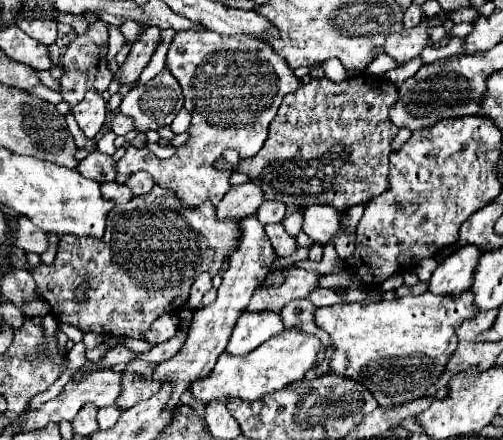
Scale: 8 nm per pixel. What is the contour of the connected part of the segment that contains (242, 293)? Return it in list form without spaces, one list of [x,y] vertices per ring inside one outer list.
[[[251,214],[243,220],[239,220],[239,228],[241,228],[239,244],[231,252],[229,266],[223,272],[223,282],[217,290],[219,292],[217,300],[209,306],[195,310],[193,320],[191,320],[191,328],[189,328],[189,336],[185,340],[183,348],[171,360],[165,360],[163,364],[159,364],[153,370],[151,378],[155,382],[173,384],[173,394],[171,394],[169,402],[165,404],[167,410],[181,406],[181,394],[189,388],[189,384],[197,378],[207,376],[207,372],[211,372],[211,368],[217,362],[217,356],[227,346],[227,336],[231,336],[231,328],[235,326],[235,320],[241,316],[243,308],[249,304],[249,300],[251,300],[255,288],[259,286],[259,282],[263,280],[263,276],[271,270],[271,262],[275,258],[275,252],[271,248],[271,242],[267,240],[267,236],[263,232],[263,224],[257,220],[257,216]]]

